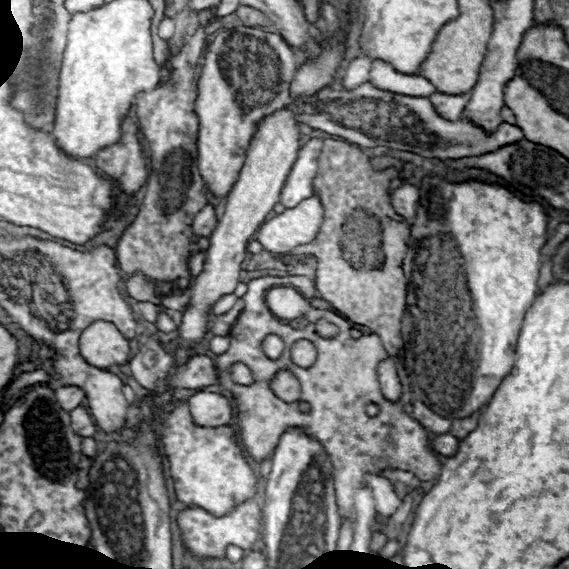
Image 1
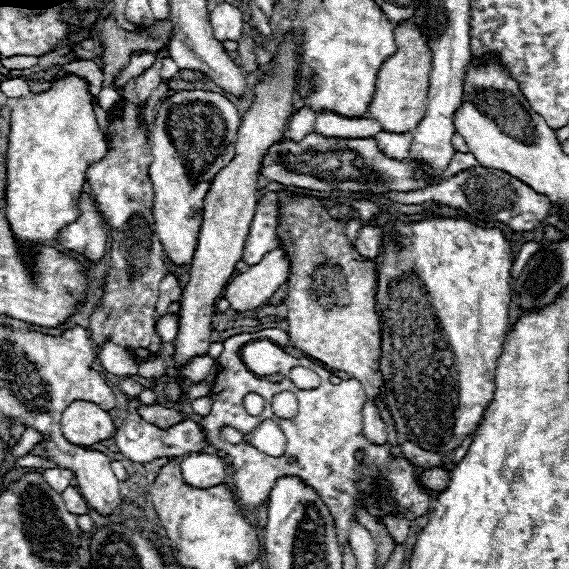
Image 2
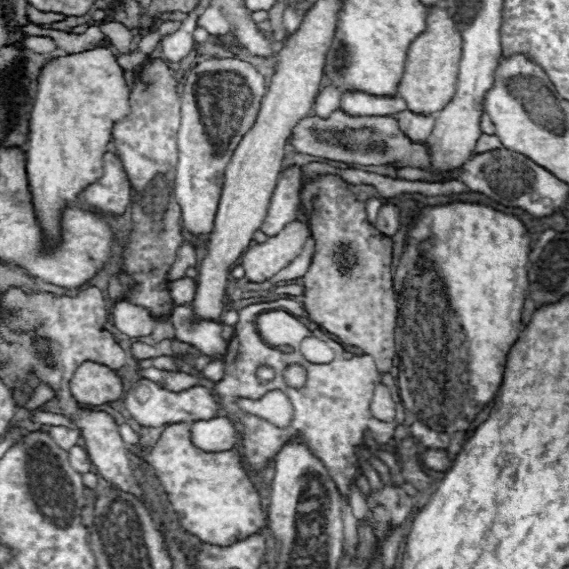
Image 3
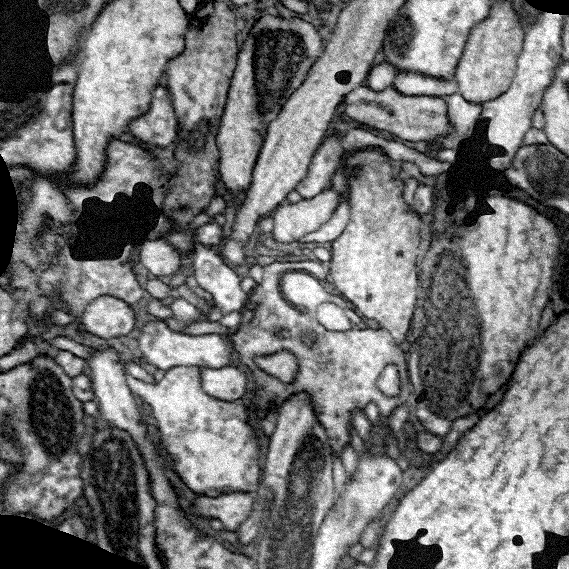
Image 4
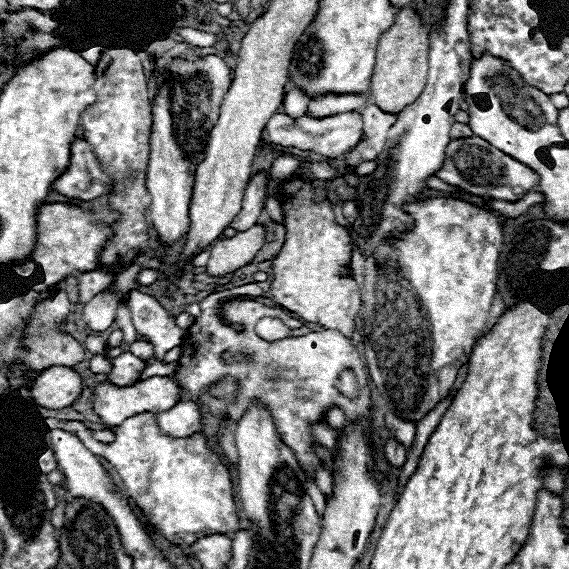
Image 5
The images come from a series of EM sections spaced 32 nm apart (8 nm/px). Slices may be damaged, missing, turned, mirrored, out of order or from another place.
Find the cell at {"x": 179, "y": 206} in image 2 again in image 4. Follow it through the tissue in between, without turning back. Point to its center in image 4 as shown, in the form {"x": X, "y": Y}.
{"x": 272, "y": 63}

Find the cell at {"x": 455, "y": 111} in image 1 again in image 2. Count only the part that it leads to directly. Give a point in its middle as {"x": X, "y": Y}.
{"x": 397, "y": 147}

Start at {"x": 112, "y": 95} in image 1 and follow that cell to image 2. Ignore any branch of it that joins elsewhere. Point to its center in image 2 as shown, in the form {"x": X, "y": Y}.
{"x": 52, "y": 139}

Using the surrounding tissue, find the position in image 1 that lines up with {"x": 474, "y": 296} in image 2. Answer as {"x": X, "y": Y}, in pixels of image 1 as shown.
{"x": 505, "y": 269}

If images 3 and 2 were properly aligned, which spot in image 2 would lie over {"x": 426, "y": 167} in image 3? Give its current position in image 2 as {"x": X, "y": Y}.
{"x": 403, "y": 188}

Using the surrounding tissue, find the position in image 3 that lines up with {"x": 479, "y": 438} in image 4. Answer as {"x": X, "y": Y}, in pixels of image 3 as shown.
{"x": 479, "y": 448}

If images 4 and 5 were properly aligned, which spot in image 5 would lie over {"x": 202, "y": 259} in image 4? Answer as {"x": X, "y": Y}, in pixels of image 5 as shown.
{"x": 139, "y": 306}

